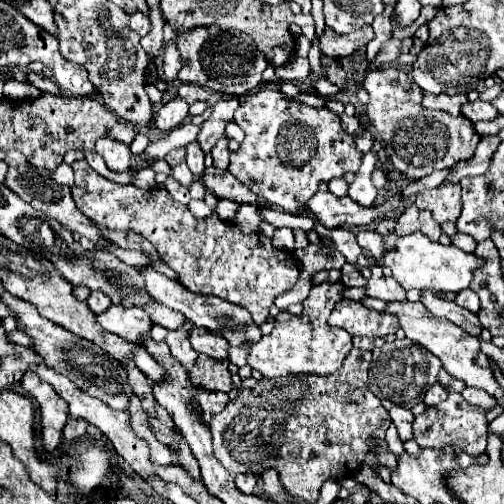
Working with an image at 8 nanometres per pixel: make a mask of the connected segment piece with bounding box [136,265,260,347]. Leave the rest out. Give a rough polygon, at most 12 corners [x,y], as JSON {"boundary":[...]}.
{"boundary":[[138,265],[148,295],[232,347],[260,341],[244,307]]}

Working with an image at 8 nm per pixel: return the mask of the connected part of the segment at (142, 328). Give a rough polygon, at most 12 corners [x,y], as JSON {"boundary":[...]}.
{"boundary":[[112,305],[98,323],[130,343],[152,329],[142,307]]}

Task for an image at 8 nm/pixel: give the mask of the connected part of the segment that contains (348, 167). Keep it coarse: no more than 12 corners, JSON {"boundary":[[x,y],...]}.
{"boundary":[[276,89],[234,113],[228,171],[292,215],[318,185],[356,173],[326,107]]}

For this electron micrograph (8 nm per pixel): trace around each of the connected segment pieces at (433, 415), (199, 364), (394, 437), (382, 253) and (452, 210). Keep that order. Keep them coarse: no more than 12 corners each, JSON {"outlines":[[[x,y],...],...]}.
{"outlines":[[[450,392],[414,419],[420,447],[486,451],[485,410]],[[198,355],[190,369],[196,389],[230,391],[228,361]],[[394,424],[386,431],[389,449],[400,455],[404,452],[403,443]],[[358,235],[408,289],[458,293],[476,255],[426,235]],[[440,185],[416,195],[438,223],[460,217],[460,185]]]}

